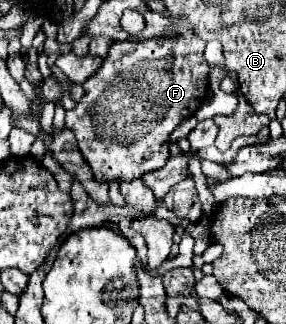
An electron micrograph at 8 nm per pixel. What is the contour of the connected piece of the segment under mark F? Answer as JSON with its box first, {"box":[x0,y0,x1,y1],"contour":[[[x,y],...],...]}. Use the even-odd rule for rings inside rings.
{"box":[65,20,209,182],"contour":[[[175,20],[173,30],[175,38],[163,42],[157,42],[157,38],[141,42],[113,42],[109,54],[103,58],[101,68],[83,84],[83,98],[77,102],[73,110],[67,112],[65,128],[73,130],[77,138],[77,148],[89,164],[93,178],[97,182],[129,182],[161,168],[169,158],[171,132],[185,118],[191,118],[205,102],[205,94],[209,92],[209,64],[203,58],[205,42],[199,36],[195,36],[191,26],[183,20]],[[161,60],[169,60],[169,72],[157,72],[157,62]]]}

